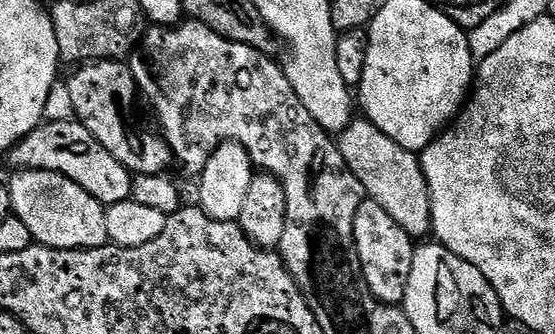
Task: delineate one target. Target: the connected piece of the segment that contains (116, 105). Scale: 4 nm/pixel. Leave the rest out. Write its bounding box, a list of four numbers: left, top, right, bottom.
[65,60,173,175]

